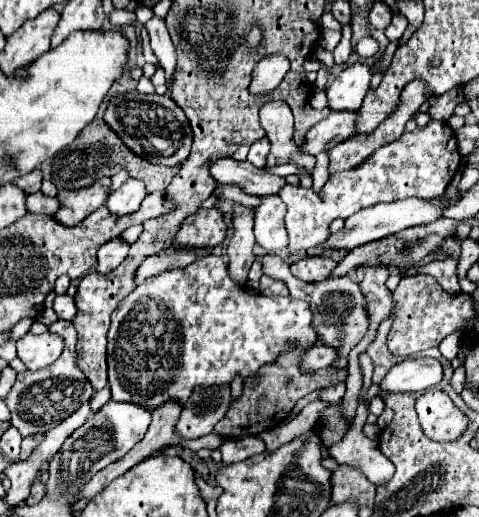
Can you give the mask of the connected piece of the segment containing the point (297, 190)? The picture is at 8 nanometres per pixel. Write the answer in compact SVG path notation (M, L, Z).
M431 120L425 128L403 132L399 140L377 148L359 166L333 172L319 192L299 184L285 184L279 196L287 204L285 226L289 232L289 248L301 252L309 246L325 242L329 236L329 224L335 218L345 220L357 210L373 206L377 202L389 202L407 196L435 198L453 180L459 164L461 154L457 150L455 132L445 122Z

